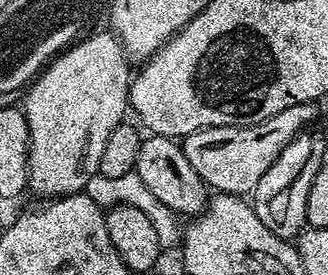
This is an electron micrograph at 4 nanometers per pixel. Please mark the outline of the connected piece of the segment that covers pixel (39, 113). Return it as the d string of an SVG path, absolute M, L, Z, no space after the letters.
M105 30L105 32L97 32L94 36L87 37L82 44L77 44L74 48L66 47L64 51L54 56L44 71L28 85L27 91L24 93L24 96L26 96L25 104L23 103L23 111L29 127L28 191L30 193L34 192L37 196L45 196L41 198L56 198L59 196L73 196L77 192L85 192L88 189L89 179L98 175L99 158L103 158L103 149L107 147L107 138L111 138L111 130L115 130L115 126L122 124L126 119L125 112L128 113L130 111L129 86L131 83L131 71L129 72L128 63L130 64L130 61L125 55L125 49L122 48L121 41L113 35L112 31Z

